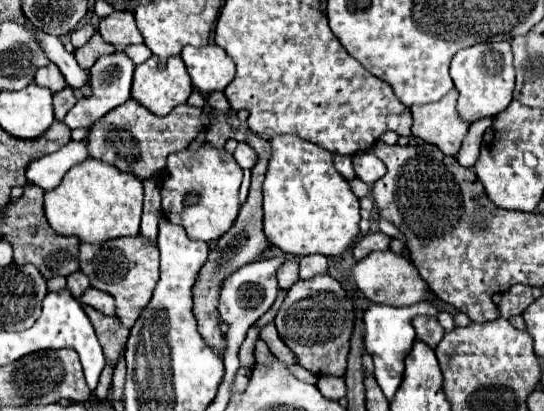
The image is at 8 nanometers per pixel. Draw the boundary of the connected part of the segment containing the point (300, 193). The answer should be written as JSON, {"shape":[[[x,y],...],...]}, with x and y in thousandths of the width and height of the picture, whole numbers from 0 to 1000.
{"shape":[[[542,331],[498,336],[502,380],[483,443],[483,560],[517,613],[542,623],[631,618],[660,574],[660,487],[612,409],[612,375]]]}

